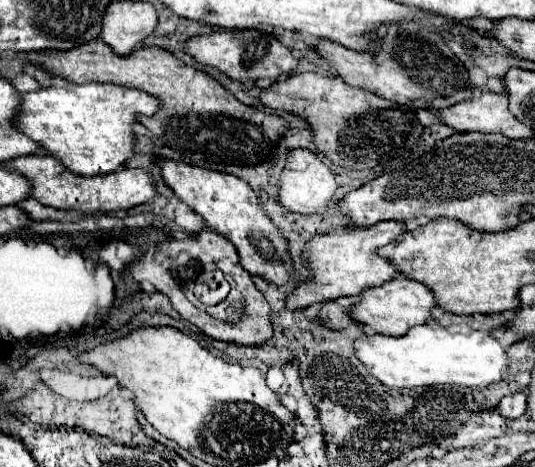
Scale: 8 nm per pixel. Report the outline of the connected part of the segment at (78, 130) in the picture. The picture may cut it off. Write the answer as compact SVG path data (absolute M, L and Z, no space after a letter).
M65 84L23 94L17 124L49 154L57 156L79 176L97 176L119 170L135 152L133 126L139 116L155 116L159 100L143 90L113 84Z

